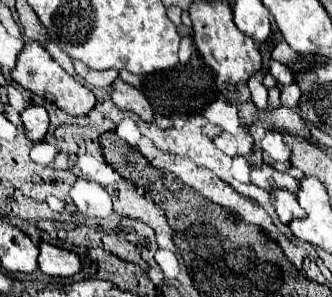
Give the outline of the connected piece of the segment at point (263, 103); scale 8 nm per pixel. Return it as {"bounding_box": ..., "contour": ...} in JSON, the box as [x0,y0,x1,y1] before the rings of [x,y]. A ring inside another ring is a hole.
{"bounding_box":[248,68,268,112],"contour":[[[260,68],[258,72],[254,72],[254,76],[250,78],[250,84],[248,84],[248,88],[252,92],[252,102],[258,108],[258,112],[264,112],[268,108],[268,90],[262,84],[264,74],[266,74],[266,70]]]}

